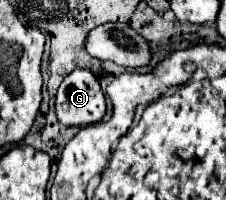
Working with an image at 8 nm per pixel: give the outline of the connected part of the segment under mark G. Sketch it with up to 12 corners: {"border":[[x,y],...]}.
{"border":[[87,69],[57,89],[61,125],[85,127],[105,115],[105,97]]}

